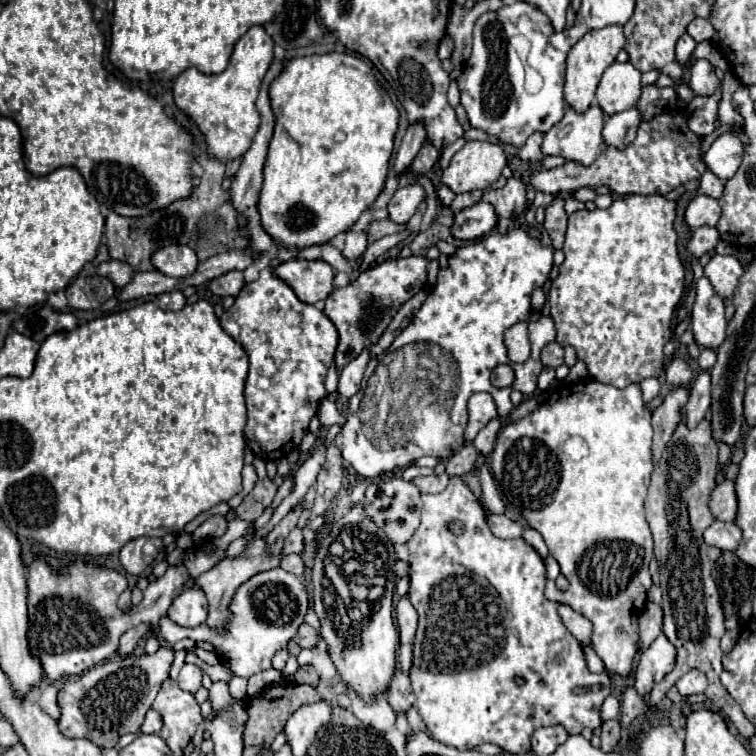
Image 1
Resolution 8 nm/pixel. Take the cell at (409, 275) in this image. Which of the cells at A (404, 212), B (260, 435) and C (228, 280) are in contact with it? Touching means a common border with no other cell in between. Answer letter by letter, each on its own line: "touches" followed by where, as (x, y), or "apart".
A: apart
B: touches (336, 331)
C: apart

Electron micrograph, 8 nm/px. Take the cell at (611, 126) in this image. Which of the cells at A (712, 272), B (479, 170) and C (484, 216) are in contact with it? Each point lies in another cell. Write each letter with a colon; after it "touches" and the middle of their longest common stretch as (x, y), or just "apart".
A: apart
B: apart
C: apart

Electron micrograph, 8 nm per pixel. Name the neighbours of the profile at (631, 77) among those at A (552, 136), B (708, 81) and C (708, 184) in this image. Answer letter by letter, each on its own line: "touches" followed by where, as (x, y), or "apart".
A: touches (601, 108)
B: apart
C: apart

